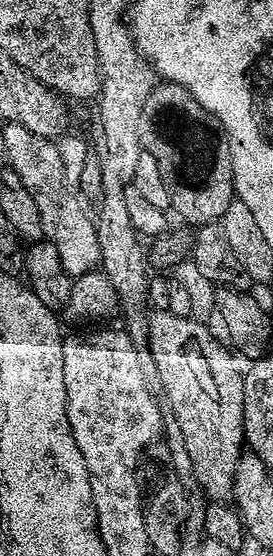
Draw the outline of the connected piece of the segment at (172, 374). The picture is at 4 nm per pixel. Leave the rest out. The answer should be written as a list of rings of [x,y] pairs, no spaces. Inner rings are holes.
[[[155,311],[147,323],[147,349],[155,365],[154,376],[159,377],[159,385],[167,396],[166,408],[181,429],[196,483],[211,501],[227,501],[233,491],[237,463],[245,452],[240,362],[222,340],[219,342],[206,329],[204,322],[192,316]]]

